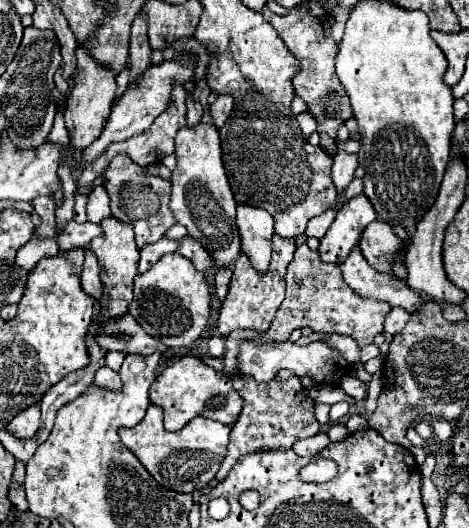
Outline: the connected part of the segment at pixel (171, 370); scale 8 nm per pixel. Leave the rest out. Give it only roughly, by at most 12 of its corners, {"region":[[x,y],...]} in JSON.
{"region":[[182,357],[150,401],[166,431],[198,415],[236,423],[244,403],[226,373]]}

